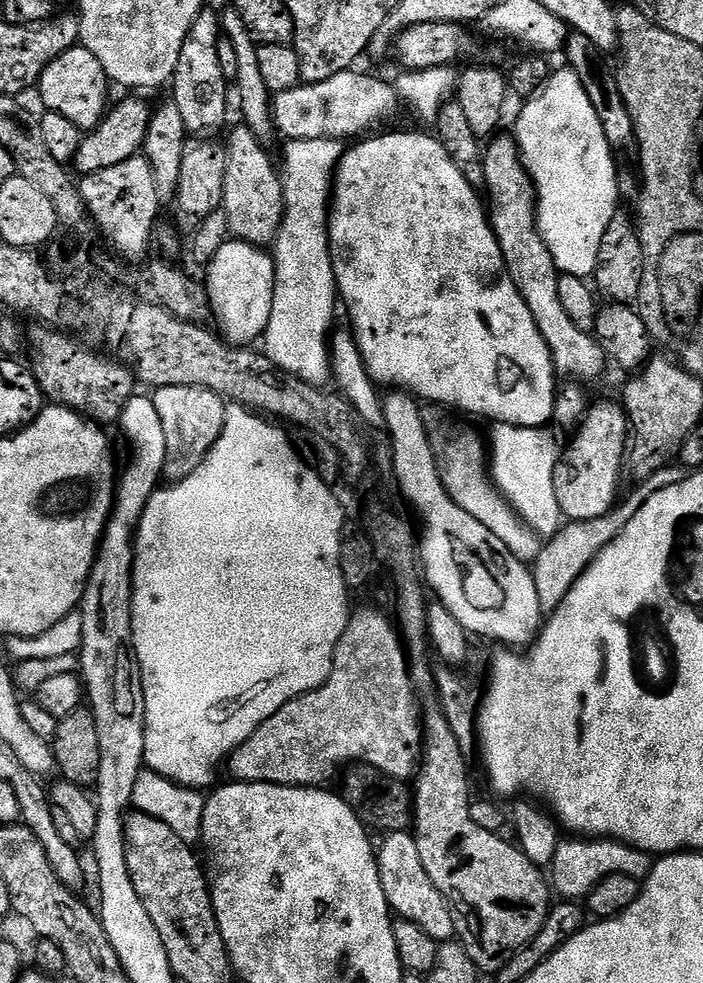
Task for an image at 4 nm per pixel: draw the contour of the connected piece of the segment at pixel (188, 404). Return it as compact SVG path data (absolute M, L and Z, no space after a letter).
M166 386L157 388L151 393L154 406L158 410L158 418L162 418L162 430L166 430L166 458L164 459L163 479L175 482L194 474L198 466L208 457L208 452L216 443L224 429L224 397L214 394L205 388L191 388L190 386Z

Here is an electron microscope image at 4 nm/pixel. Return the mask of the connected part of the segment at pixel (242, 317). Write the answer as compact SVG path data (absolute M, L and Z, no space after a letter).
M235 238L214 254L211 264L207 265L208 301L211 315L220 323L218 332L227 343L233 346L252 346L263 337L270 322L270 310L274 302L274 282L276 281L276 262L268 256L263 247L245 244Z

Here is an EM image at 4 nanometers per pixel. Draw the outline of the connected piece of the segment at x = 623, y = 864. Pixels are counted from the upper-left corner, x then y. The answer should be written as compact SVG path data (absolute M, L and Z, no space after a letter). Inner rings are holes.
M568 838L556 848L550 865L550 884L557 897L568 902L585 899L607 877L626 874L635 880L644 881L652 872L654 863L649 853L638 851L619 841L603 838ZM572 839L572 840L568 840Z

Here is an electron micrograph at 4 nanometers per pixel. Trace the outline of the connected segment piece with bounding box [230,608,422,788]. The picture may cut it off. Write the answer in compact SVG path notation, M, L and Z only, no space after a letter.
M364 608L361 612L353 611L351 613L346 630L334 650L332 659L332 669L326 678L326 682L321 688L315 688L313 692L308 692L305 696L299 696L291 700L282 710L275 712L256 731L245 744L241 744L230 757L232 772L237 781L242 784L277 784L278 786L290 786L291 788L324 788L327 780L332 780L341 775L345 766L367 766L373 768L376 772L385 772L387 776L392 776L395 780L405 782L411 781L415 777L419 767L422 755L422 712L416 708L417 693L412 686L412 677L410 675L410 662L406 657L406 649L394 627L393 621L388 620L380 612L375 612L372 608Z

